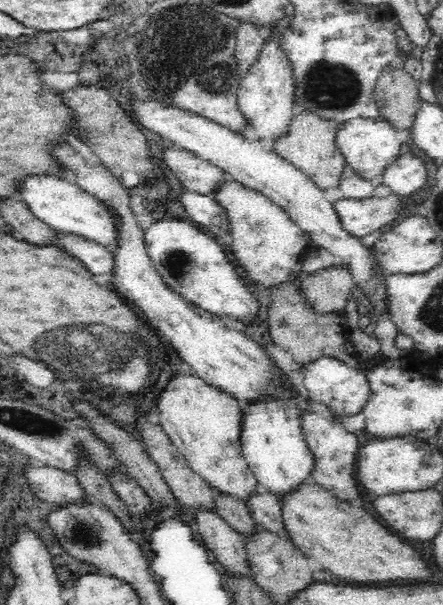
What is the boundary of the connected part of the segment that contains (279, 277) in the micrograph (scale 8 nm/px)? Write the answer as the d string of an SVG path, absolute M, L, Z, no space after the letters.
M226 178L214 196L227 210L227 216L231 220L231 253L234 255L234 262L237 261L237 265L244 270L245 280L271 289L288 279L298 277L303 261L317 246L280 205L261 192L249 189L230 178Z

